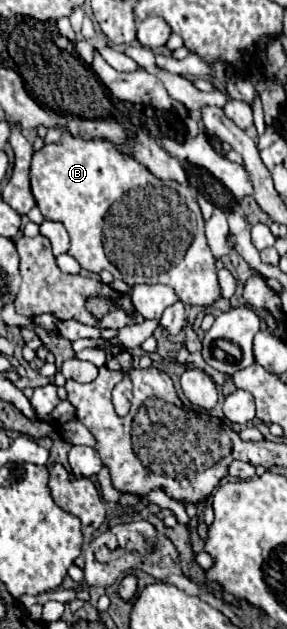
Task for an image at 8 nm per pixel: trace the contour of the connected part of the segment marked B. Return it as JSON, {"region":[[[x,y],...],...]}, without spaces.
{"region":[[[62,134],[58,144],[44,146],[34,154],[30,182],[40,212],[66,226],[70,234],[68,254],[74,256],[84,270],[96,274],[108,270],[116,280],[124,280],[130,286],[166,284],[174,288],[180,302],[192,306],[214,306],[222,298],[214,266],[216,260],[206,244],[204,220],[190,186],[160,182],[160,178],[148,174],[146,166],[110,142],[84,142],[70,134]]]}

